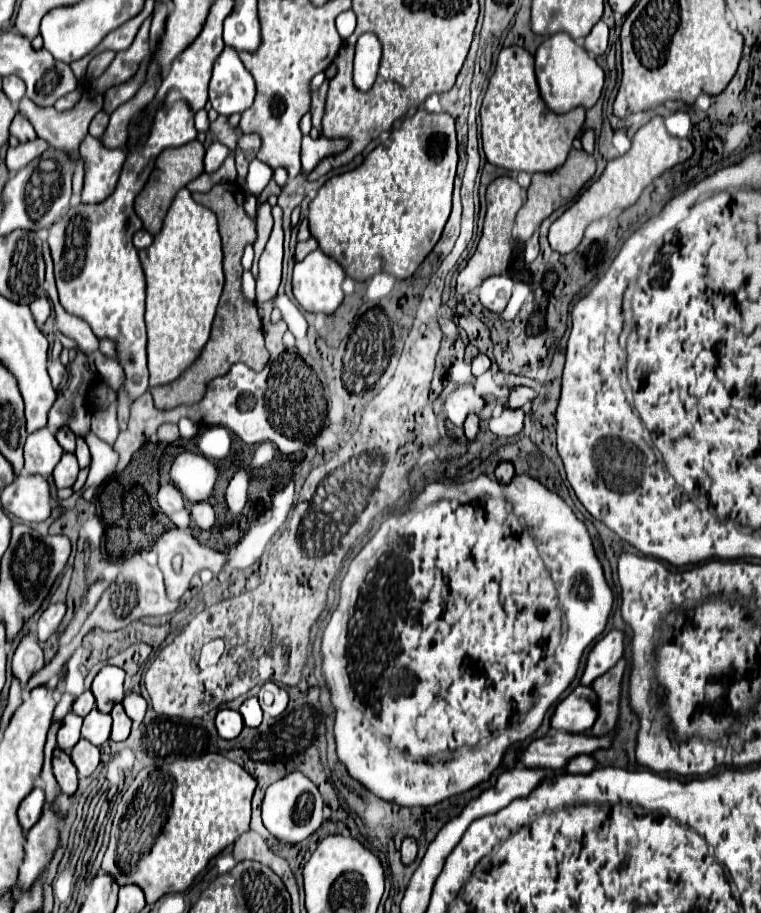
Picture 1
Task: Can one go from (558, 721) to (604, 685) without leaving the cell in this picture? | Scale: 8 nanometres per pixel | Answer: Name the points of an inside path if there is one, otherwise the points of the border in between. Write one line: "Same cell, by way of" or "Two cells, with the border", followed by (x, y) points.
Two cells, with the border (589, 733), (599, 715), (599, 699), (595, 689), (591, 686)

